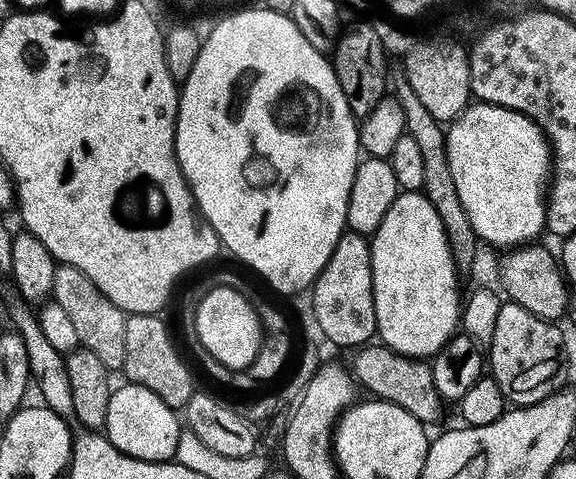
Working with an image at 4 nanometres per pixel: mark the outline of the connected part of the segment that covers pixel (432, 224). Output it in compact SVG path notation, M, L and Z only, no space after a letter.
M401 191L394 205L390 205L382 225L371 236L372 288L374 289L374 313L378 339L385 347L411 359L427 360L438 354L462 323L462 291L456 288L458 268L456 258L448 244L448 238L438 217L438 209L419 191Z

